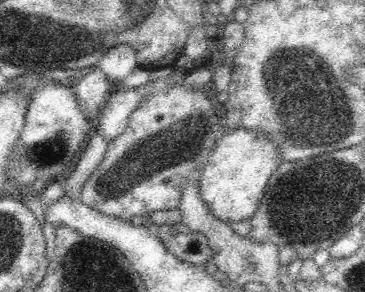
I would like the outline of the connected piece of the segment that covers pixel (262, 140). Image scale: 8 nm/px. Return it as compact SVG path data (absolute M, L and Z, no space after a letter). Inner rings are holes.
M237 128L217 140L207 164L198 174L201 199L207 209L221 221L240 222L250 220L256 214L270 176L282 161L277 145L266 137L248 128Z

